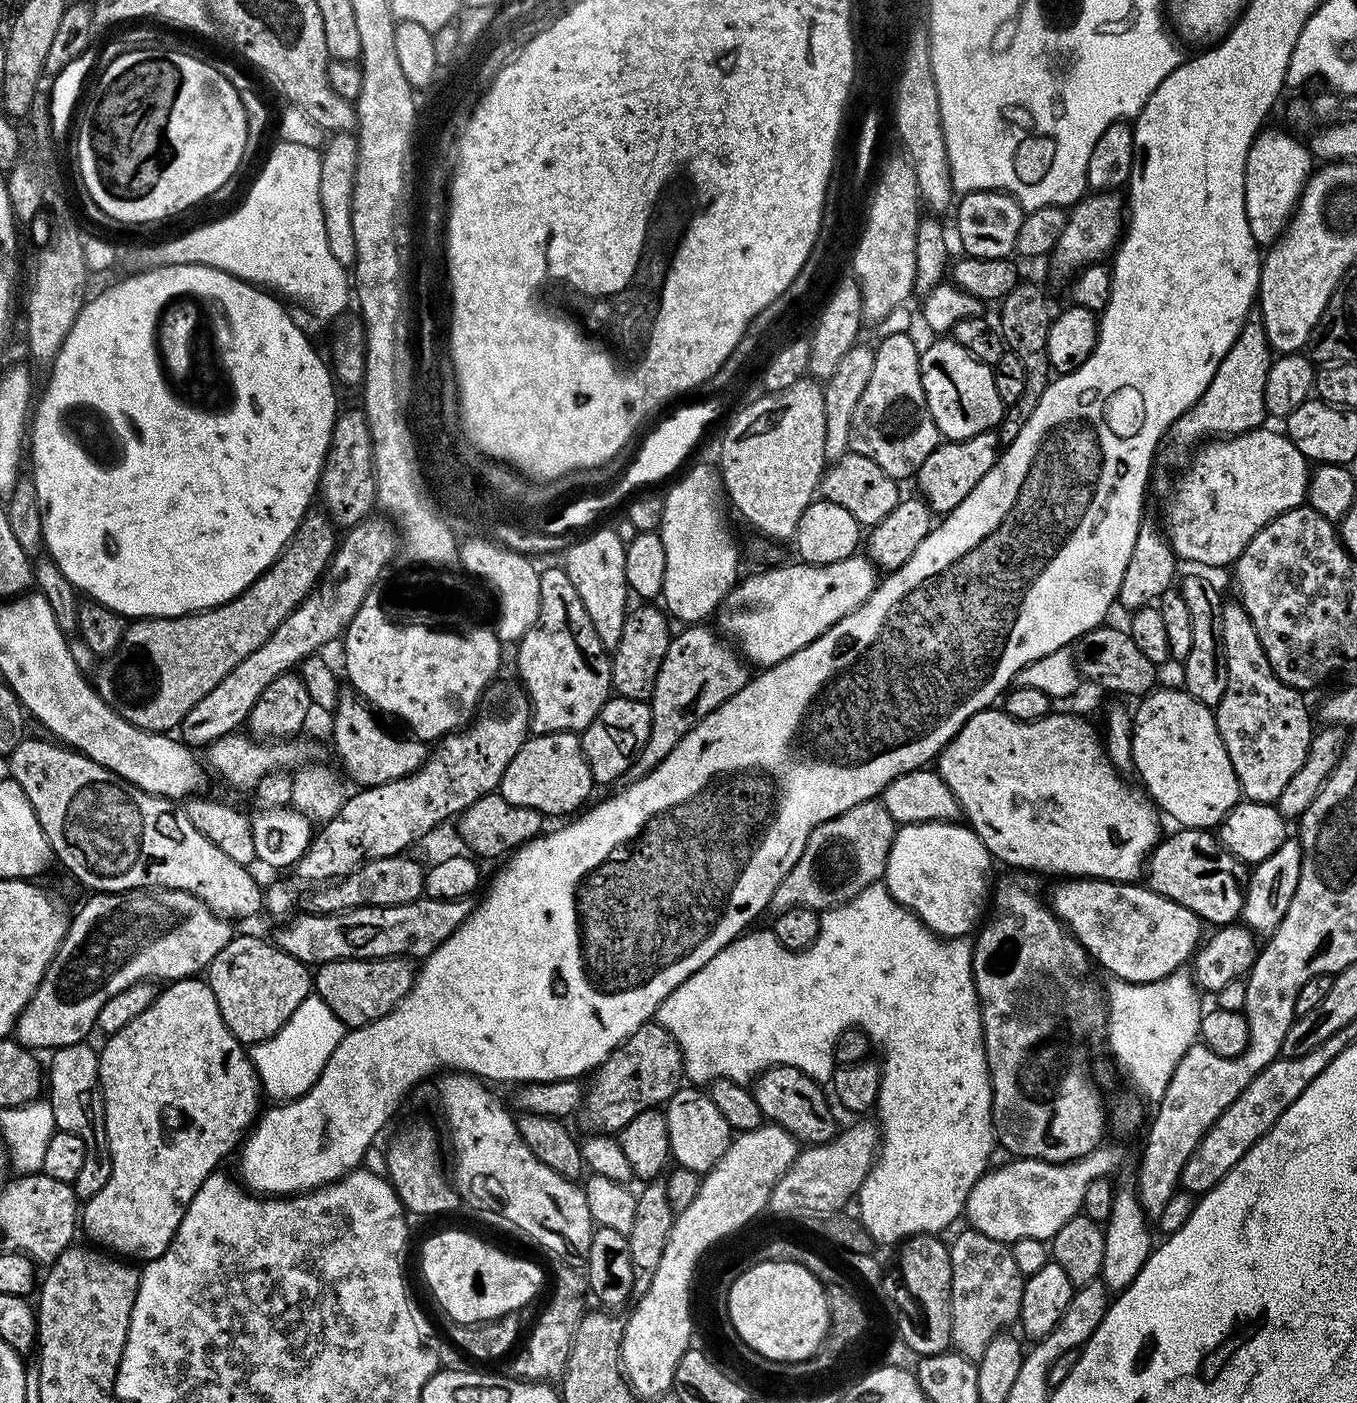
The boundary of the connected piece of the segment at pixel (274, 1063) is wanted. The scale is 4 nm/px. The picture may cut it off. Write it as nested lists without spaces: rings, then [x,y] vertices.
[[[308,996],[302,1006],[290,1014],[288,1021],[276,1031],[275,1036],[263,1040],[261,1044],[251,1045],[252,1065],[260,1076],[263,1091],[267,1095],[269,1092],[276,1102],[305,1096],[322,1074],[330,1054],[334,1054],[334,1046],[342,1042],[345,1031],[344,1023],[336,1017],[334,1010],[330,1010],[330,1006],[326,1006],[326,1002],[322,1002],[320,996]]]

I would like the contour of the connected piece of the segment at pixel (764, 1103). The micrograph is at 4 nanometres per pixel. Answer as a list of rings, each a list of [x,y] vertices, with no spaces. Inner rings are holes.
[[[778,1064],[776,1065],[776,1067],[774,1068],[767,1068],[765,1072],[761,1072],[759,1076],[756,1077],[754,1083],[751,1085],[751,1089],[752,1089],[752,1096],[755,1098],[755,1100],[758,1102],[758,1106],[760,1107],[760,1109],[762,1110],[762,1114],[764,1115],[764,1119],[765,1121],[768,1121],[768,1122],[771,1122],[773,1124],[776,1124],[778,1125],[778,1127],[780,1128],[785,1128],[786,1131],[791,1134],[791,1136],[794,1136],[796,1137],[797,1141],[800,1141],[800,1142],[803,1142],[805,1145],[808,1145],[808,1146],[811,1146],[813,1144],[825,1144],[827,1142],[827,1140],[830,1140],[832,1139],[833,1136],[837,1135],[837,1132],[838,1132],[838,1127],[836,1128],[836,1120],[834,1117],[832,1117],[832,1108],[833,1108],[833,1105],[830,1103],[830,1100],[829,1100],[829,1097],[826,1095],[826,1092],[825,1092],[825,1096],[824,1097],[824,1092],[822,1089],[820,1088],[823,1088],[821,1087],[821,1085],[818,1083],[818,1081],[816,1081],[814,1078],[810,1078],[808,1075],[806,1075],[802,1070],[798,1070],[797,1068],[795,1068],[794,1066],[782,1066],[781,1064]]]

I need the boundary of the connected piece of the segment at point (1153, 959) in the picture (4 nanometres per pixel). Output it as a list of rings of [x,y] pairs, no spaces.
[[[1068,878],[1060,883],[1064,884],[1058,885],[1052,892],[1052,911],[1061,924],[1076,937],[1077,942],[1084,947],[1093,961],[1109,972],[1109,977],[1131,984],[1145,984],[1158,978],[1166,978],[1166,974],[1181,971],[1191,961],[1201,943],[1200,917],[1186,910],[1186,906],[1178,906],[1178,902],[1159,896],[1143,883],[1091,878]]]

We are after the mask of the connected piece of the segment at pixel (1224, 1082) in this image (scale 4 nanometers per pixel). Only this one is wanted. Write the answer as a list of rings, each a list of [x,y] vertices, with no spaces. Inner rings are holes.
[[[1197,1042],[1182,1054],[1182,1062],[1174,1070],[1174,1078],[1170,1078],[1170,1086],[1166,1086],[1166,1094],[1155,1105],[1156,1117],[1148,1128],[1148,1137],[1144,1140],[1144,1153],[1140,1156],[1140,1169],[1136,1172],[1135,1191],[1140,1197],[1140,1205],[1144,1215],[1159,1218],[1166,1202],[1181,1187],[1180,1175],[1198,1142],[1214,1126],[1214,1122],[1254,1082],[1260,1073],[1248,1062],[1222,1058],[1214,1054],[1202,1042]]]

